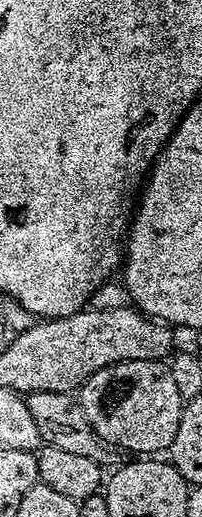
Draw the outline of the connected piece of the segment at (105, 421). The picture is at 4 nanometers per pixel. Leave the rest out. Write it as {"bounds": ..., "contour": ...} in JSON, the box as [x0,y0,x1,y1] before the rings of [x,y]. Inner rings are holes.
{"bounds":[76,359,184,453],"contour":[[[157,359],[124,361],[108,365],[88,377],[77,392],[76,400],[92,430],[114,449],[138,453],[165,452],[180,429],[184,400],[176,393],[172,373],[165,362]]]}

